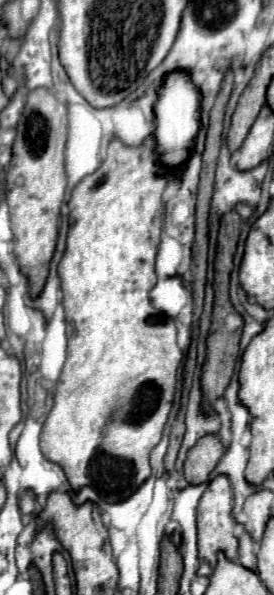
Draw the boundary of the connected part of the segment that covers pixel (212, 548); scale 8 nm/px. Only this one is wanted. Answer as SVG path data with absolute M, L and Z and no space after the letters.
M217 476L209 482L205 494L199 500L197 506L197 528L199 528L199 562L209 562L211 566L217 564L217 554L223 552L229 560L237 560L239 554L239 542L233 534L235 520L231 516L233 508L233 490L225 476Z

